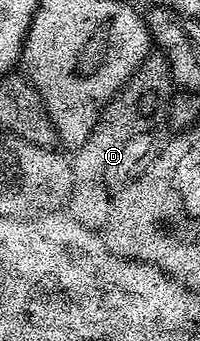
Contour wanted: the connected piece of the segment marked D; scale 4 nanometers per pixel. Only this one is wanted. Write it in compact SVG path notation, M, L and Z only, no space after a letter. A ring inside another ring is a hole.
M154 52L134 77L106 103L90 138L72 158L74 186L70 189L68 210L84 228L105 231L114 216L114 186L129 186L135 178L145 174L158 157L168 134L170 103L175 90L170 61L161 52Z

